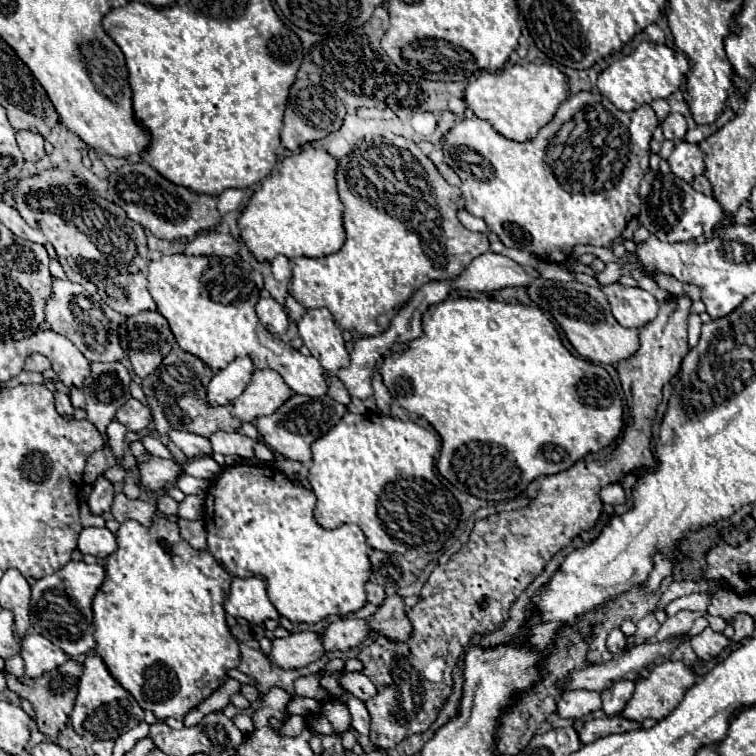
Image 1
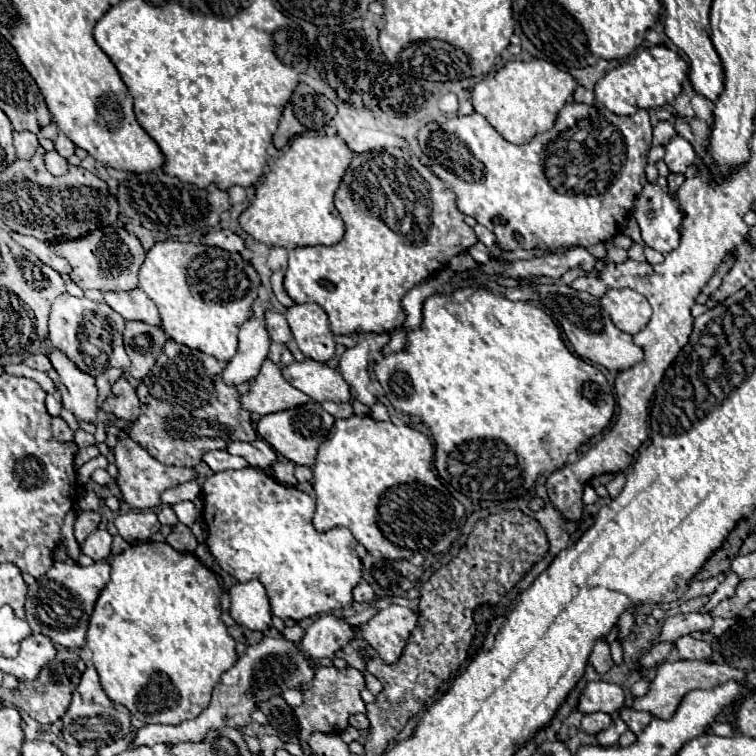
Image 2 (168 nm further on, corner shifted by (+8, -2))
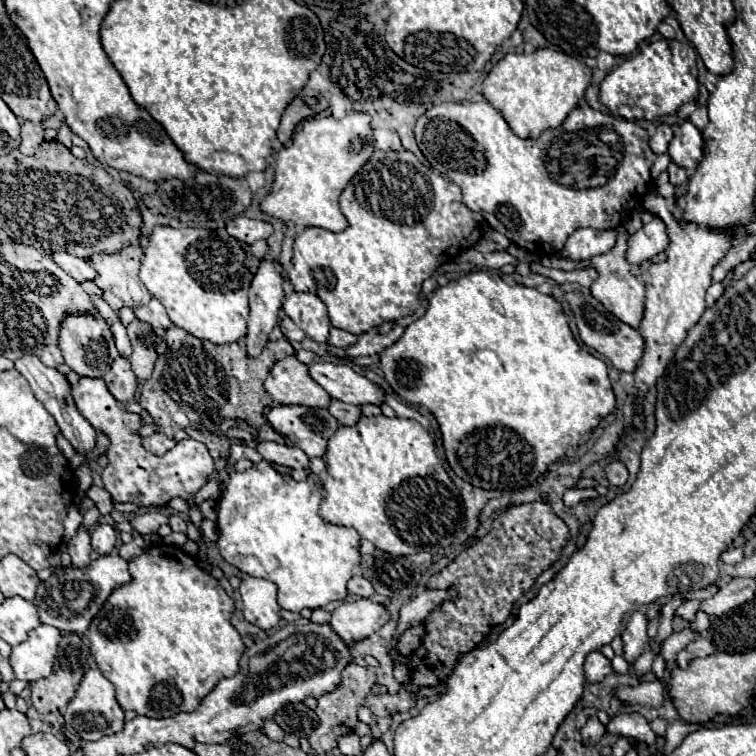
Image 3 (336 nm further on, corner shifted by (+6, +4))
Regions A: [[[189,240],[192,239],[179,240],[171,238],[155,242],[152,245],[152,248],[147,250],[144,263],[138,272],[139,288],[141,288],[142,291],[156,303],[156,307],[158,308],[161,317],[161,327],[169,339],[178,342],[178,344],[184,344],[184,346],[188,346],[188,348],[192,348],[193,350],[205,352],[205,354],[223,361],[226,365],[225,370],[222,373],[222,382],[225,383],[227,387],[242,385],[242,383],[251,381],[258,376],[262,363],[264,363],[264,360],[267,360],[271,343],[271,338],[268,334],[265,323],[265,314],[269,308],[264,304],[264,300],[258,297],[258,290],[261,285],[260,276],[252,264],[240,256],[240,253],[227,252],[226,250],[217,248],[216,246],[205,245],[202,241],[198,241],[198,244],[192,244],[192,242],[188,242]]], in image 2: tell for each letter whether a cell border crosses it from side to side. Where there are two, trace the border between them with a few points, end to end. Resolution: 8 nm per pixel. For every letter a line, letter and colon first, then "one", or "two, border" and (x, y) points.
A: two, border (257, 296), (251, 305), (251, 314), (239, 326), (236, 350), (226, 364)

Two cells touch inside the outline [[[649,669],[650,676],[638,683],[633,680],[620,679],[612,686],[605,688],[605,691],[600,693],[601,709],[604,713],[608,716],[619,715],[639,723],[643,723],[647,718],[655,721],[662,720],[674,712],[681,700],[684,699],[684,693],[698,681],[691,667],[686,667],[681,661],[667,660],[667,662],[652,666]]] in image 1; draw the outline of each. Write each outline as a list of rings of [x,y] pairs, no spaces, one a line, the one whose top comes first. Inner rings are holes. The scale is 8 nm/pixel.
[[[667,660],[667,662],[652,666],[649,669],[650,676],[635,683],[635,692],[630,700],[627,700],[619,716],[639,723],[643,723],[647,718],[655,721],[662,720],[674,712],[681,700],[684,699],[684,693],[698,681],[691,667],[686,667],[681,661]]]
[[[620,679],[612,686],[605,688],[600,693],[604,713],[608,716],[620,715],[627,700],[630,700],[635,692],[635,682],[633,680]]]

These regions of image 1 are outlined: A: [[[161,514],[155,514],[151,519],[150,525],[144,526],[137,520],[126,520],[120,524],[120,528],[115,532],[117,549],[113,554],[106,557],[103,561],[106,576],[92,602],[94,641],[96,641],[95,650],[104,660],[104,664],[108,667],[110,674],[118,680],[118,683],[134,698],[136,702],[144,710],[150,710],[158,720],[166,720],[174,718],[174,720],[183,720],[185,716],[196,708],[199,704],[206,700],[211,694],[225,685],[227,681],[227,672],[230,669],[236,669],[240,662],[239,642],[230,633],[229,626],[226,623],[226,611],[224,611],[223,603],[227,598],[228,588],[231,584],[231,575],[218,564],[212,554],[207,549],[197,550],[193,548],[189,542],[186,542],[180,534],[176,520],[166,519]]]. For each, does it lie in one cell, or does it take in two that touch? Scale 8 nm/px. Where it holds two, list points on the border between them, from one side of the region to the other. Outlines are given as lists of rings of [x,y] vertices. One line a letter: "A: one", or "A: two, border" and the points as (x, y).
A: one

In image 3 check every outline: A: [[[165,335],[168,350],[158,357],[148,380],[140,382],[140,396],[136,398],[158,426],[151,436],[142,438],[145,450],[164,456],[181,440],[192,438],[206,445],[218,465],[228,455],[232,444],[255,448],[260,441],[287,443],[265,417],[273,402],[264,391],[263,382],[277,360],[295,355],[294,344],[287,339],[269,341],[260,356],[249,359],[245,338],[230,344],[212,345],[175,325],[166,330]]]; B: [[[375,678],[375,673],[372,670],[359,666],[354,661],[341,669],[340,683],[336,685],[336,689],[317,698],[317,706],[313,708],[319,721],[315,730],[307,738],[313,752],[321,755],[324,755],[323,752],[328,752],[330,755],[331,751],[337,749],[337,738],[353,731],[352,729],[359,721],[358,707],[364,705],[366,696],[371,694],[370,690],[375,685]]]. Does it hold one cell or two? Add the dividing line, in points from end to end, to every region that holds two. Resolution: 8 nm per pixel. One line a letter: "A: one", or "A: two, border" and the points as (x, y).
A: one
B: one

